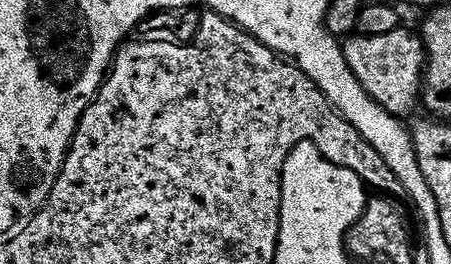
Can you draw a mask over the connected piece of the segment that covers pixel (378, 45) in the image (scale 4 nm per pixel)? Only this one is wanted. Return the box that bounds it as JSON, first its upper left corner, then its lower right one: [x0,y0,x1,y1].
[342,26,426,117]

